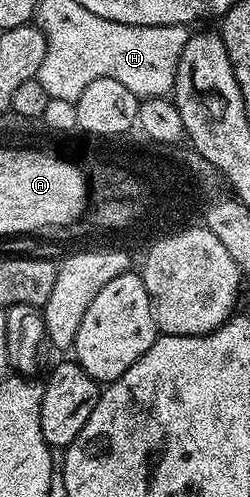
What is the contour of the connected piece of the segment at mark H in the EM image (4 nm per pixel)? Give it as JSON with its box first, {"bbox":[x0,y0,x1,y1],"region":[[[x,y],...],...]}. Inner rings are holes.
{"bbox":[43,17,191,100],"region":[[[103,17],[93,23],[77,23],[77,35],[65,35],[53,43],[53,51],[43,57],[45,83],[51,99],[76,100],[91,81],[111,77],[123,81],[131,93],[141,99],[160,99],[173,89],[179,57],[187,45],[191,31],[179,25],[123,25]]]}

